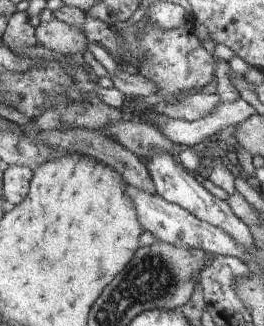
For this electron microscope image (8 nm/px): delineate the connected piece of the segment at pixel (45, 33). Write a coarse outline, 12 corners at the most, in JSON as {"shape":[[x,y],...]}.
{"shape":[[55,18],[37,26],[36,40],[69,56],[89,43],[80,29]]}

